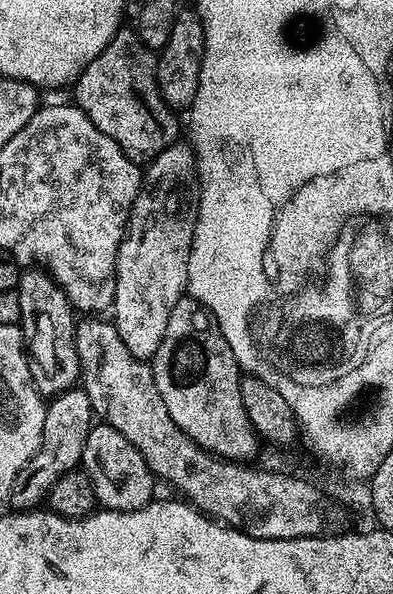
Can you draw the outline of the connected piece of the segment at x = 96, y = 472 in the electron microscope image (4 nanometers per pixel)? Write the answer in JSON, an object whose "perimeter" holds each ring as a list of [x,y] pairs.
{"perimeter":[[[104,423],[94,424],[87,435],[87,443],[83,447],[80,468],[88,475],[93,488],[93,495],[98,506],[105,509],[118,509],[121,513],[130,513],[142,509],[154,500],[153,472],[147,467],[143,455],[115,427]]]}

